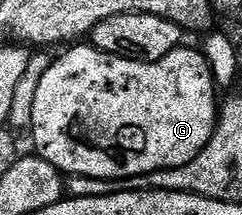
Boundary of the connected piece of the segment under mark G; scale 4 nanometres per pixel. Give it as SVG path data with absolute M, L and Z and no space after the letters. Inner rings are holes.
M77 43L66 48L64 50L66 53L53 60L51 67L47 67L47 75L43 75L43 80L39 82L39 87L35 90L35 111L31 111L31 119L33 120L31 134L33 133L33 145L37 148L34 149L36 156L41 157L47 163L51 163L63 175L103 179L107 183L113 183L113 181L125 183L130 177L146 177L148 173L164 173L166 169L178 169L187 163L191 163L191 159L195 159L195 155L199 155L199 151L203 151L203 147L207 147L211 135L217 130L217 118L219 116L217 92L219 92L219 86L213 79L213 72L207 63L204 52L200 48L185 48L179 47L175 51L171 51L171 55L167 55L158 61L123 59L99 51L89 43Z

